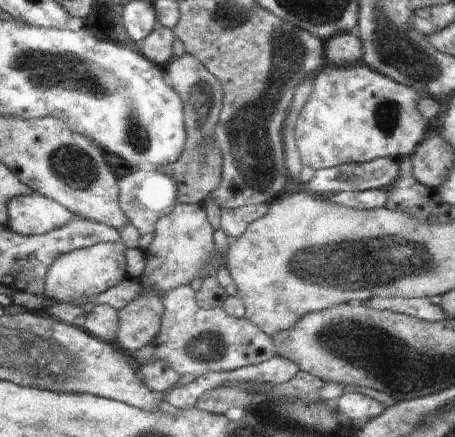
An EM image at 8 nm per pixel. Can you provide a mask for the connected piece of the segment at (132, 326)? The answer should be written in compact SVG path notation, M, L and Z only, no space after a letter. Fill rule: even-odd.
M179 204L161 216L154 229L150 246L145 250L146 266L138 281L142 285L142 294L118 310L119 329L115 345L122 351L137 351L150 344L159 333L164 315L163 298L175 286L189 284L206 264L214 250L214 229L207 221L203 204Z

